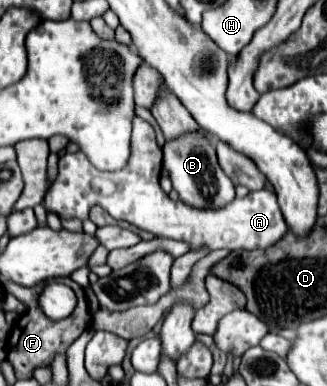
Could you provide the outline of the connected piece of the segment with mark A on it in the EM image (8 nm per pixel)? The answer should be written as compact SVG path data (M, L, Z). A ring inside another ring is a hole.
M134 117L132 129L132 157L128 159L128 163L122 167L122 171L98 171L88 157L82 155L82 151L76 153L64 153L58 162L58 177L52 183L50 191L46 193L44 199L44 207L48 211L54 211L60 217L78 217L78 219L88 219L88 211L94 205L100 205L102 209L106 209L114 219L126 219L132 225L136 225L138 229L146 229L150 233L154 233L156 237L168 237L168 239L176 239L176 241L184 241L190 245L190 251L194 249L202 249L206 247L208 251L214 249L256 249L256 247L272 247L272 243L278 243L288 227L286 221L282 217L282 211L278 207L276 195L272 191L260 189L260 191L252 191L248 193L244 199L234 199L228 207L224 209L194 209L184 205L182 201L172 201L166 193L162 193L160 189L160 169L162 169L162 149L156 145L156 137L154 137L154 129L150 123L146 123L140 117Z

